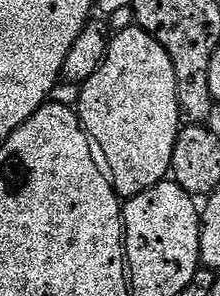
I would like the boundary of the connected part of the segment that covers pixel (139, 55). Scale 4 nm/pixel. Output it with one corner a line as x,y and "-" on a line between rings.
138,24
112,37
107,43
107,54
103,63
93,72
87,82
82,83
77,113
83,129
91,135
91,141
103,153
105,165
115,183
120,199
126,200
153,188
171,174
171,161
175,141
181,129
179,108
179,81
175,75
175,62
149,31

